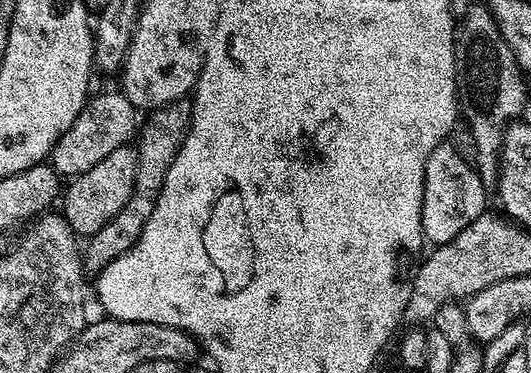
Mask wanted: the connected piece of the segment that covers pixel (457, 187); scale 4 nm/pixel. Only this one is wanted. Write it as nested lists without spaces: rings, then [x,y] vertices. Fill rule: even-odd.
[[[446,143],[435,147],[435,151],[431,151],[431,155],[427,159],[425,168],[423,211],[421,212],[421,231],[424,240],[433,241],[432,244],[438,246],[455,239],[455,235],[459,235],[459,231],[463,231],[463,227],[467,227],[475,219],[479,219],[481,213],[486,212],[485,193],[487,193],[487,187],[481,182],[481,174],[470,161],[463,159],[463,155],[459,155],[459,151],[453,144]]]

